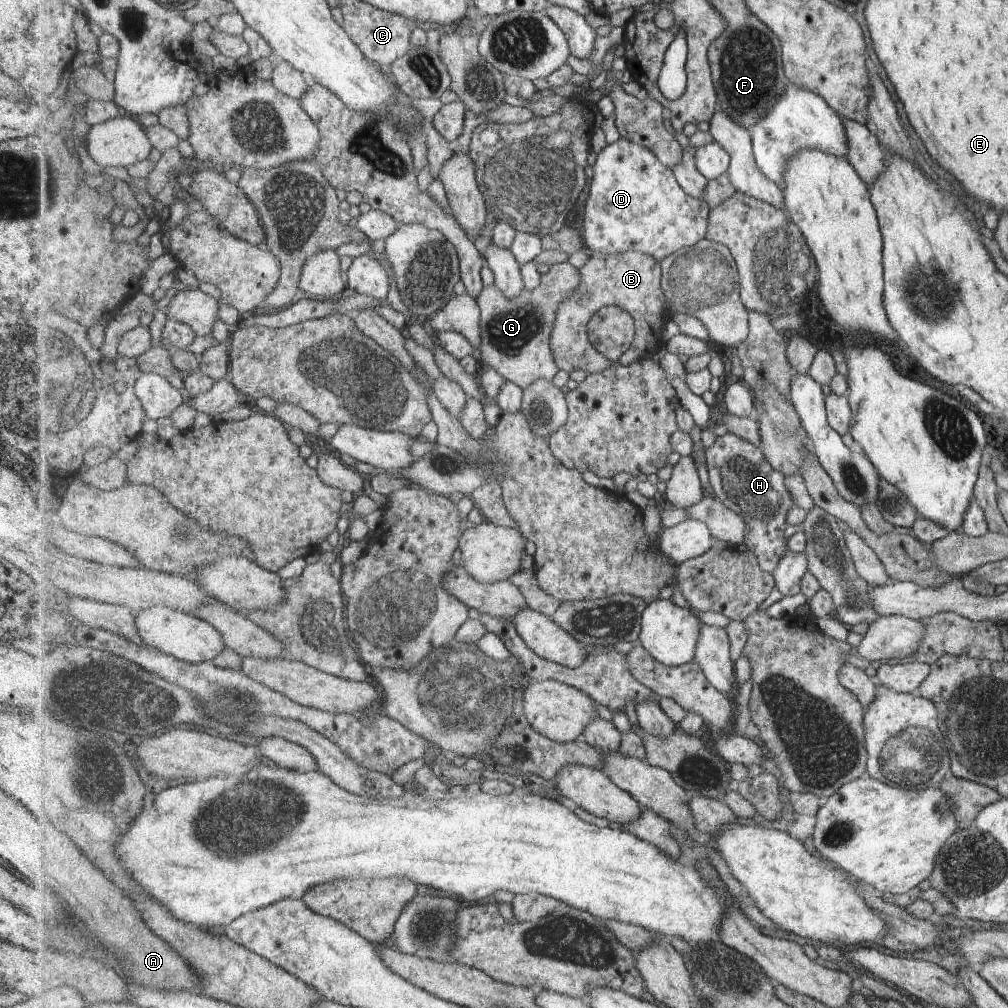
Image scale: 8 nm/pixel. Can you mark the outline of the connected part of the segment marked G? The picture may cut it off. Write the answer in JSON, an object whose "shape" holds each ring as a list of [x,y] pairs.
{"shape":[[[570,262],[551,265],[549,272],[541,276],[539,288],[533,292],[525,288],[521,296],[515,298],[507,298],[495,281],[487,285],[477,298],[481,311],[481,344],[484,346],[478,351],[478,357],[523,389],[533,386],[538,379],[553,380],[560,369],[552,348],[557,310],[561,302],[577,294],[580,286],[581,270]]]}

